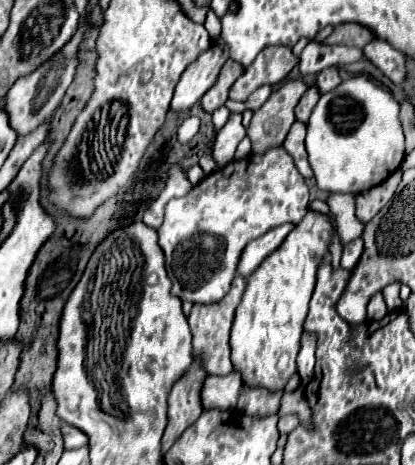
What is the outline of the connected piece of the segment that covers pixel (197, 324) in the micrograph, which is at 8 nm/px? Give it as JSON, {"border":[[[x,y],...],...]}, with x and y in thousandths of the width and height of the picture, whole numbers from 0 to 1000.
{"border":[[[566,598],[557,611],[557,628],[518,654],[465,654],[455,675],[455,701],[465,714],[465,761],[484,774],[484,787],[499,804],[547,804],[561,796],[557,783],[557,744],[552,744],[552,710],[561,692],[561,671],[581,649],[590,624],[590,598]]]}

